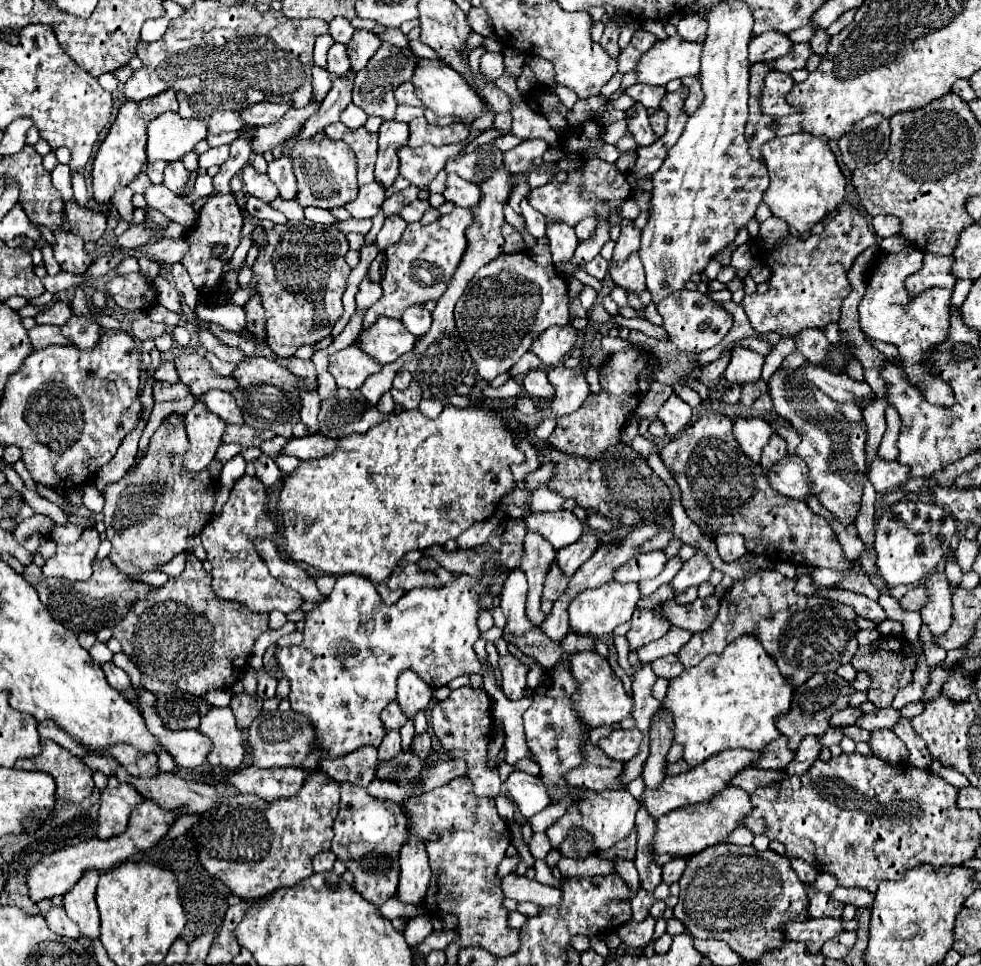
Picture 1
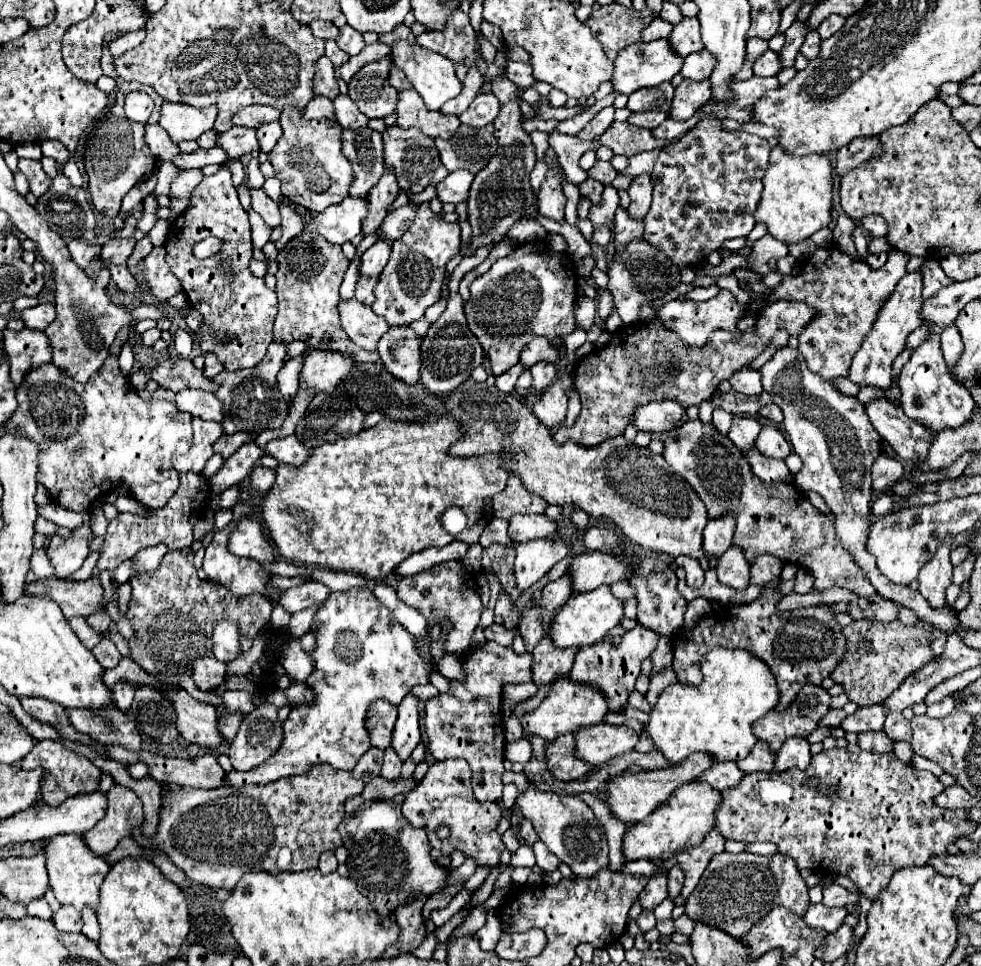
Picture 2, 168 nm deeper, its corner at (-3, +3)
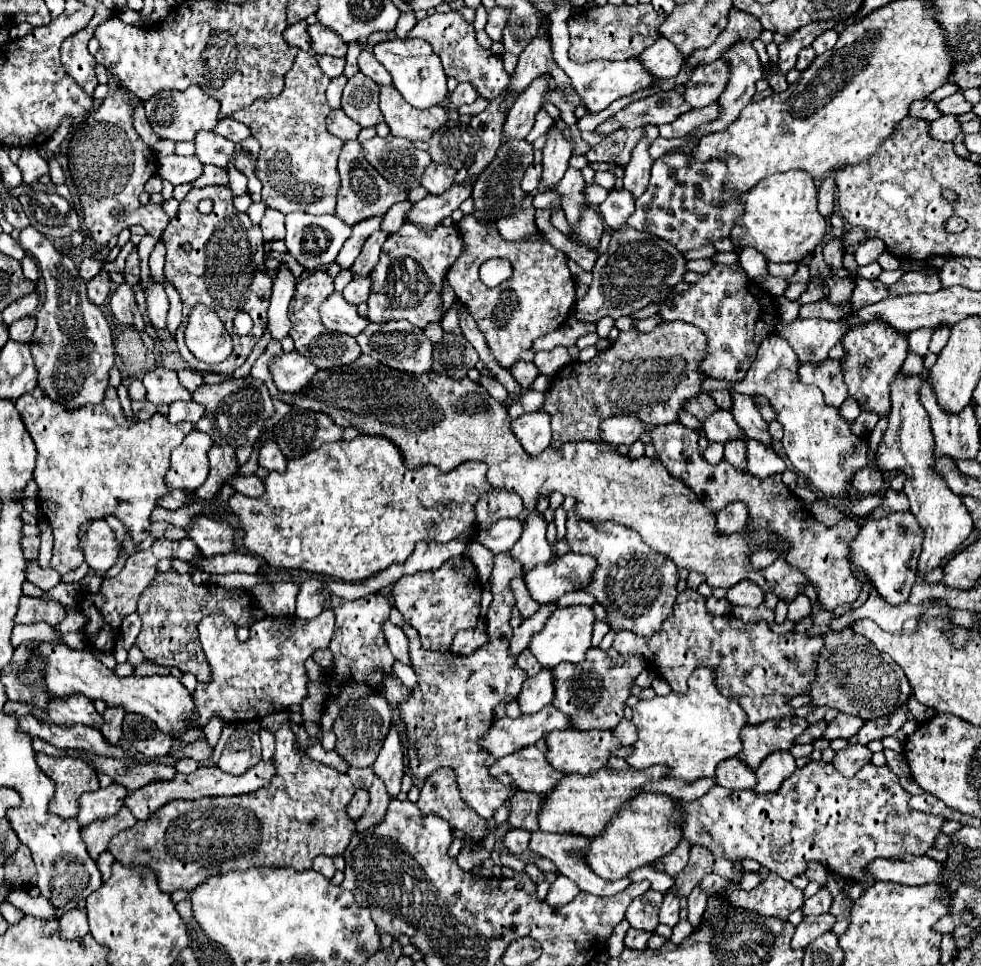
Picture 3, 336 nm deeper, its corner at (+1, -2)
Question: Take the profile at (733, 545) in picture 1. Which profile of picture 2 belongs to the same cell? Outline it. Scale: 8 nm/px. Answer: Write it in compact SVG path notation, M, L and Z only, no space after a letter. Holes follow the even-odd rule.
M729 547L719 557L715 571L717 571L717 579L723 585L727 585L727 587L731 587L735 591L743 591L743 589L747 589L751 585L749 583L749 579L751 579L749 569L751 569L751 565L745 561L743 551L737 549L737 547Z

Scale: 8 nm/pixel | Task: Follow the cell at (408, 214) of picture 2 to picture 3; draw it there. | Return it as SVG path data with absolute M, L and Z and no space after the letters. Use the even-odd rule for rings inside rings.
M377 230L377 232L373 232L373 234L367 238L367 242L365 242L361 254L359 254L359 258L357 258L355 264L351 266L351 270L355 272L355 276L359 276L359 274L369 274L369 272L375 268L375 262L379 260L383 242L385 242L387 238L389 238L389 234L383 232L383 230Z

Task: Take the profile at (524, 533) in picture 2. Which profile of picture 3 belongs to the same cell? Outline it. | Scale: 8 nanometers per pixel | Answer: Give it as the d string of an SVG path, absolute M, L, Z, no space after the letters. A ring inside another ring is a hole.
M503 518L487 530L479 528L479 534L473 540L481 542L485 548L499 554L511 550L511 546L521 538L521 532L523 532L523 522L519 518Z

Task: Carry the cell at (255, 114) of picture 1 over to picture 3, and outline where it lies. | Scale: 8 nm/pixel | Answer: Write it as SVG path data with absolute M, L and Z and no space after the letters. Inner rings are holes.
M221 118L219 124L215 126L215 132L223 134L225 138L231 138L231 142L235 142L235 144L239 144L251 136L251 130L245 124L237 122L235 118Z

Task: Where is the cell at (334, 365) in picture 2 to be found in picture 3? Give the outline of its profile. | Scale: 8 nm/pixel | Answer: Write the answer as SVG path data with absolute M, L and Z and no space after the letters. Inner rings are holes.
M295 350L275 358L275 362L269 366L269 370L273 374L275 386L287 394L305 392L307 386L311 384L311 380L315 378L315 374L319 372L319 368L313 362L309 362L309 358L303 358Z

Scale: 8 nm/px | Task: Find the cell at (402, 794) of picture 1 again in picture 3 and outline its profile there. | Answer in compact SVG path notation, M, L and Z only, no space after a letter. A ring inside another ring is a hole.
M357 790L353 800L347 806L347 814L355 820L355 818L359 818L365 812L367 806L369 806L369 792L367 790Z

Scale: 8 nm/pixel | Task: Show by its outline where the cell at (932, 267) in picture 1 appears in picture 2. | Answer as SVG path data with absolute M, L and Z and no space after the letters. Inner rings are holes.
M921 271L907 273L897 283L895 293L881 307L877 321L873 323L871 333L867 333L861 349L853 357L853 363L851 363L851 369L849 369L849 375L847 375L853 383L857 383L861 387L873 385L873 387L879 387L883 391L889 389L889 385L891 385L891 365L893 365L895 357L905 349L907 335L923 325L921 313L919 313L919 309L921 309L921 289L923 289Z

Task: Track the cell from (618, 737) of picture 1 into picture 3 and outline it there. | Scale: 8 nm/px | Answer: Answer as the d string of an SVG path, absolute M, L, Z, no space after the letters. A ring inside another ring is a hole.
M567 728L567 730L555 730L547 734L547 746L549 746L549 764L565 774L581 774L589 776L591 772L597 772L603 768L609 760L609 756L621 748L621 742L611 730L577 730L577 728Z

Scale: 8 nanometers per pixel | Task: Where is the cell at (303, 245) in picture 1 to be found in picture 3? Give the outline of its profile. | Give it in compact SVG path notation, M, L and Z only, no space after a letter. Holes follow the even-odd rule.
M313 270L313 272L303 272L299 276L299 282L295 286L293 300L289 304L289 320L291 320L291 338L295 342L295 350L303 356L307 356L317 368L335 368L343 366L349 362L355 362L363 352L357 344L357 340L351 338L321 338L327 336L327 328L321 324L319 318L319 306L335 292L333 276L327 270Z

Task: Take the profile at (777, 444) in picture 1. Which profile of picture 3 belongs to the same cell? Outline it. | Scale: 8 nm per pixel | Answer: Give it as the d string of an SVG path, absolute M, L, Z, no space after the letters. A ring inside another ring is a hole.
M747 440L747 472L755 474L757 478L767 478L771 474L785 472L785 460L773 450L773 446L767 446L759 440Z

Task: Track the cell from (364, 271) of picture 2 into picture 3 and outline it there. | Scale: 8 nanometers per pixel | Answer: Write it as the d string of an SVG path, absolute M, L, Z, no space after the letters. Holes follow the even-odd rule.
M355 276L343 290L343 296L351 304L361 304L367 302L371 292L371 276Z

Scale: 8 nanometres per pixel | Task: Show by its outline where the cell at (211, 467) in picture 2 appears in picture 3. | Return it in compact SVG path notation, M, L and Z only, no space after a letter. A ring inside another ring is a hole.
M173 490L173 492L167 494L167 500L165 498L159 500L159 506L167 508L167 510L177 510L177 508L187 506L193 498L195 498L195 494L187 494L187 492L181 492L181 490Z

